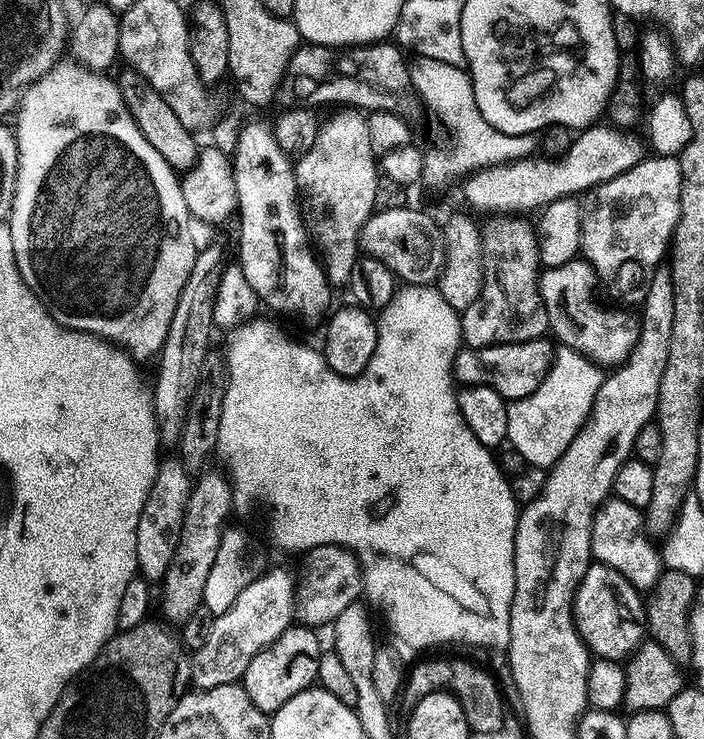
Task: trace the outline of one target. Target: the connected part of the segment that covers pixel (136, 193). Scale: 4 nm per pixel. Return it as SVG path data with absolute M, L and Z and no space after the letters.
M57 62L42 78L35 80L29 88L25 88L19 105L14 113L14 131L16 133L16 149L20 157L16 167L16 193L12 199L12 210L6 221L10 230L10 238L14 242L14 258L26 286L44 304L44 309L62 326L73 328L79 332L89 332L118 346L128 344L156 344L163 346L168 337L170 322L174 318L174 310L178 306L178 298L182 294L182 286L190 278L190 270L194 270L198 243L192 237L194 221L188 215L186 198L182 198L181 177L176 169L171 168L146 142L142 130L134 122L130 110L120 93L119 83L112 80L100 70L85 67L79 62L64 64Z

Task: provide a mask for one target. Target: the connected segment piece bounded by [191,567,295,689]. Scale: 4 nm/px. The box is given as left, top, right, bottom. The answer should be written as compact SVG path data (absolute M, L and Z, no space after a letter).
M271 567L246 586L235 603L212 621L210 638L191 653L192 680L197 689L226 686L243 681L250 658L291 627L295 615L295 585L293 577L282 568Z

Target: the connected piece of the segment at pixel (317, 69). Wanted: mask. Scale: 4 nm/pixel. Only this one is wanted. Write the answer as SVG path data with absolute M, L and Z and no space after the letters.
M377 42L367 46L345 46L334 48L323 44L308 44L296 49L288 67L287 79L300 91L301 101L309 105L336 104L332 106L355 106L360 110L374 112L399 112L409 114L418 104L418 95L412 88L412 79L408 73L409 61L404 60L405 53L395 43Z

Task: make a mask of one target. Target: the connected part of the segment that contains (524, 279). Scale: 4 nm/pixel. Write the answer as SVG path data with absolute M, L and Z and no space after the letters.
M496 214L492 218L488 225L483 225L480 238L480 245L484 247L484 289L480 292L479 301L465 308L460 317L463 343L472 350L492 348L496 344L521 344L527 340L539 340L549 331L548 315L540 300L542 265L535 227L531 223L528 225L524 221L527 219L516 214Z

